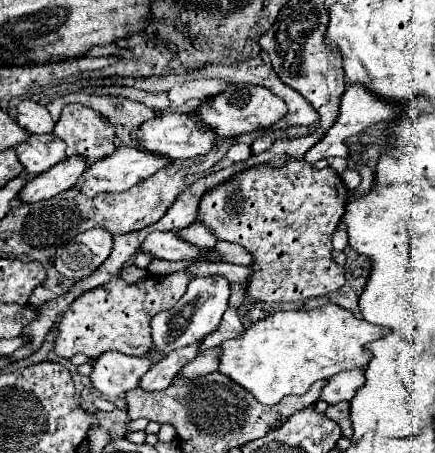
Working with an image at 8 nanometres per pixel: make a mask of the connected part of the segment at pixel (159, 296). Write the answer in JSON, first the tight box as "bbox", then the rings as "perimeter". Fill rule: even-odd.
{"bbox":[55,272,191,360],"perimeter":[[[175,272],[169,276],[147,276],[141,284],[125,284],[121,278],[113,278],[109,284],[89,290],[79,296],[67,312],[59,318],[59,334],[55,340],[55,352],[63,358],[71,358],[81,352],[95,360],[99,354],[117,350],[129,356],[143,356],[151,346],[151,318],[163,310],[175,306],[185,294],[191,276],[187,272]]]}

